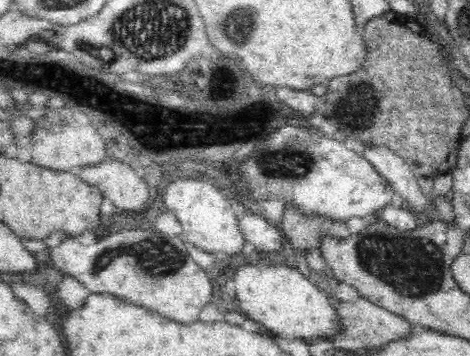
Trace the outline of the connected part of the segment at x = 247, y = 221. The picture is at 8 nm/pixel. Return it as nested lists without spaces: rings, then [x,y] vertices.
[[[248,207],[238,217],[245,241],[252,244],[258,252],[274,252],[282,247],[284,235],[275,223],[253,214]]]

